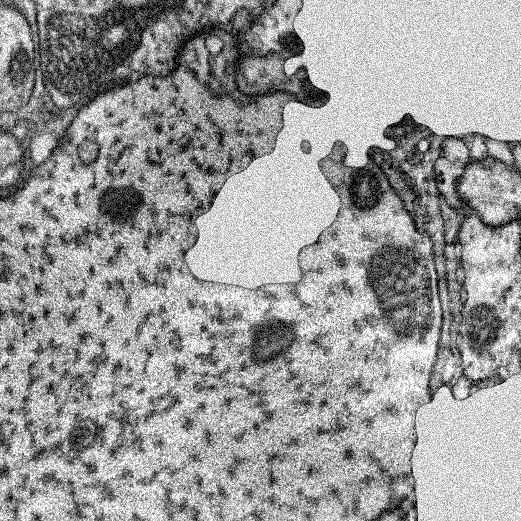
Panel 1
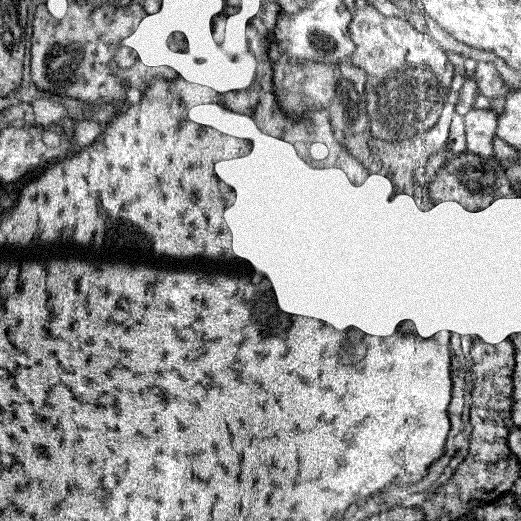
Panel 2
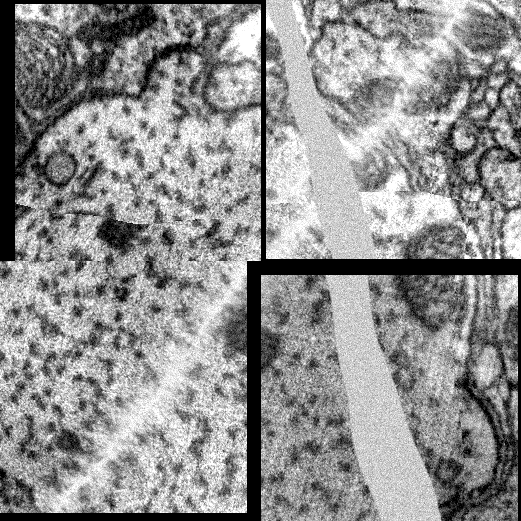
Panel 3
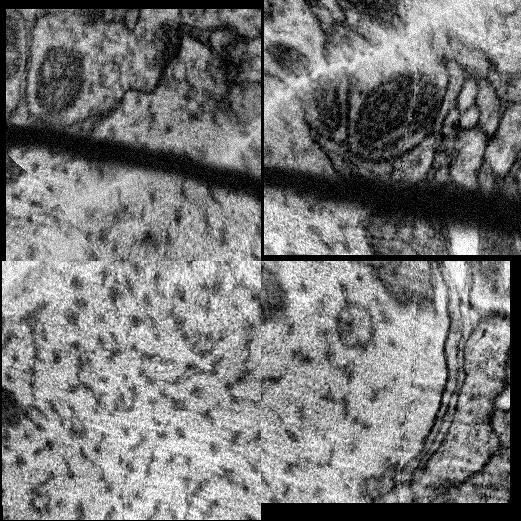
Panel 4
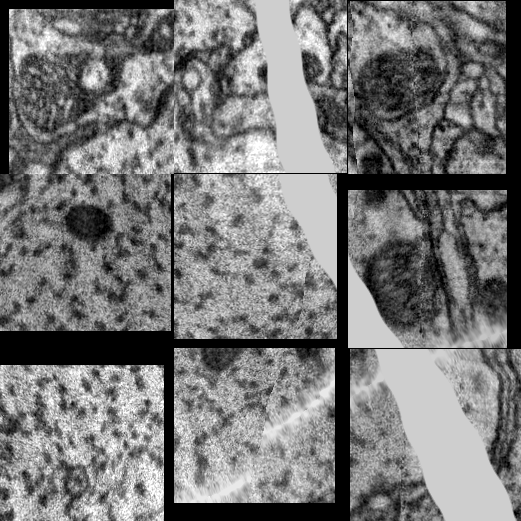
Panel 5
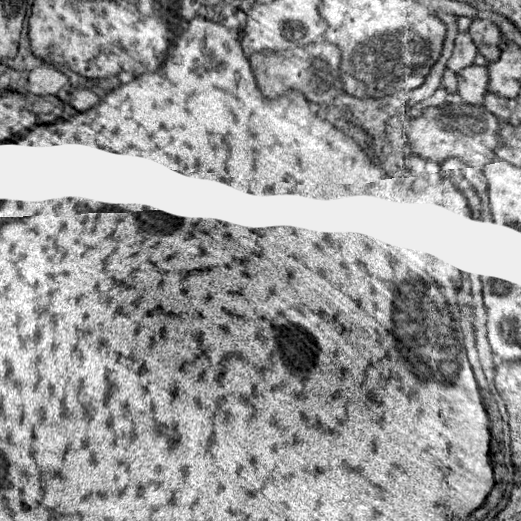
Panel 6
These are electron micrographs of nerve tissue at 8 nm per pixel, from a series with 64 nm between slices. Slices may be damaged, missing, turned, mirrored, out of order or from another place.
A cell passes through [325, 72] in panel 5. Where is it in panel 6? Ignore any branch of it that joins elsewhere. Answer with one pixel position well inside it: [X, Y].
[290, 21]

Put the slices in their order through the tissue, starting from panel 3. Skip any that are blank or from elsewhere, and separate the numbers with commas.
3, 1, 5, 4, 2, 6

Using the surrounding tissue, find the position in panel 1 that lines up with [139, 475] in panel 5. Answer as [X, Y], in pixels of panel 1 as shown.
[161, 434]

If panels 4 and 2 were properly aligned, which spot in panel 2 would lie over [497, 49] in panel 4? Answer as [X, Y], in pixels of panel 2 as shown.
[499, 51]

